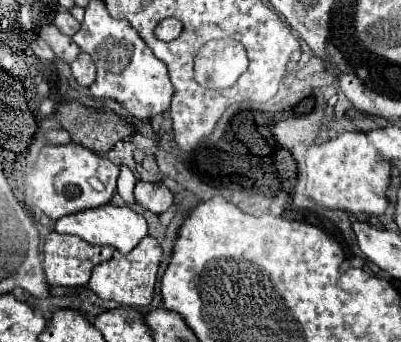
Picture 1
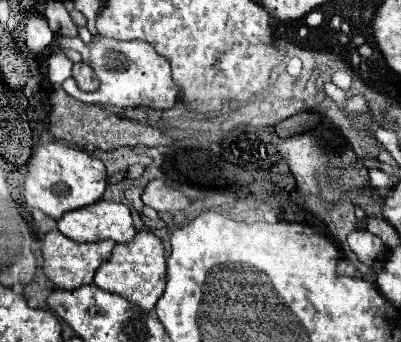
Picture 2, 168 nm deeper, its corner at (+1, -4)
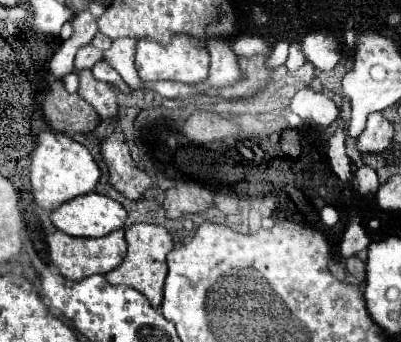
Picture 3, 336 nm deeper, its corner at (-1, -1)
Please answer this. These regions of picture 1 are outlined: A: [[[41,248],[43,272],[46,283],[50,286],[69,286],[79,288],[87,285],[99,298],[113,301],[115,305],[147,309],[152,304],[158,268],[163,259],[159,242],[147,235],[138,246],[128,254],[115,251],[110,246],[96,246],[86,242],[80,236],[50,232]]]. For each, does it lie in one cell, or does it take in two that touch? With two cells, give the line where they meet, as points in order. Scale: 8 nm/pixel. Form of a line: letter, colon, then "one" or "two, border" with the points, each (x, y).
A: two, border (114, 250), (108, 259), (98, 263), (91, 270), (87, 284)

